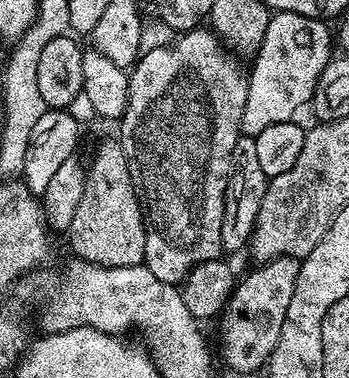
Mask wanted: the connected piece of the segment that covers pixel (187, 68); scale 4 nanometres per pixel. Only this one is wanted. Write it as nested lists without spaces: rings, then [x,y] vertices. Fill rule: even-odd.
[[[198,28],[180,35],[178,42],[172,41],[166,46],[154,50],[146,50],[128,71],[129,100],[125,113],[119,119],[121,135],[119,141],[123,152],[129,157],[129,171],[133,187],[141,200],[145,215],[145,265],[148,270],[155,272],[159,280],[177,286],[184,283],[189,271],[205,261],[220,259],[223,251],[221,248],[221,233],[223,232],[223,212],[225,211],[225,193],[229,187],[229,172],[233,169],[233,153],[238,138],[242,137],[241,117],[243,108],[247,104],[247,88],[249,87],[248,73],[243,69],[236,57],[227,49],[224,42],[209,28]]]

